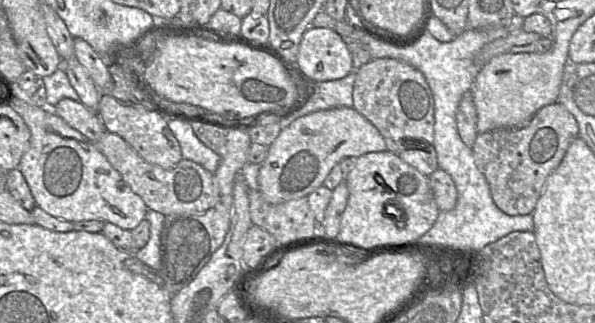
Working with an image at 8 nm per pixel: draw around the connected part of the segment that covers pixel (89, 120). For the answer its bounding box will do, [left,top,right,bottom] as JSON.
[55,98,106,142]

